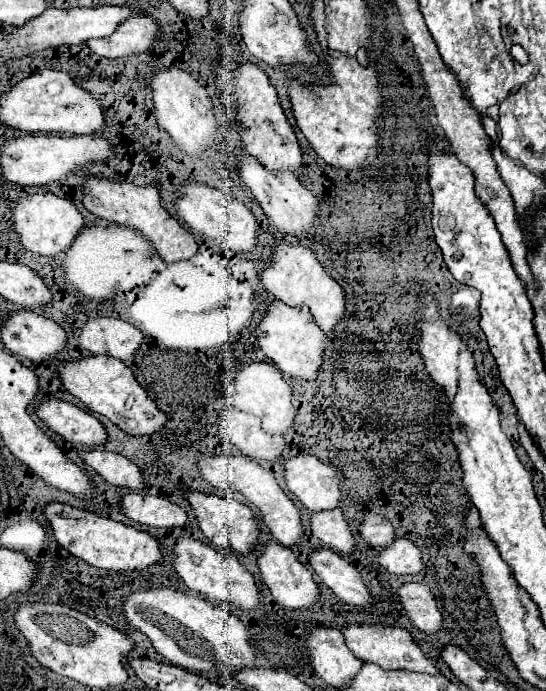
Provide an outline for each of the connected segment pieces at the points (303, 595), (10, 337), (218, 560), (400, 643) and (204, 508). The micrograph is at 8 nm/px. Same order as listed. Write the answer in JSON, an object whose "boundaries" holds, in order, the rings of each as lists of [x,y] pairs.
{"boundaries":[[[[267,540],[261,548],[261,554],[257,558],[257,566],[261,572],[261,580],[263,584],[269,588],[269,592],[273,594],[275,602],[285,606],[285,608],[293,608],[293,610],[301,610],[301,608],[309,608],[317,602],[319,596],[319,588],[313,582],[313,574],[311,570],[307,570],[297,556],[293,554],[291,548],[285,548],[273,540]]],[[[17,310],[1,322],[1,342],[17,356],[43,362],[65,350],[67,332],[35,312]]],[[[179,538],[173,544],[173,570],[175,574],[185,582],[185,586],[209,600],[221,600],[231,602],[243,610],[251,610],[259,604],[259,590],[255,586],[253,576],[243,570],[239,560],[235,556],[227,556],[199,540],[191,538]]],[[[349,624],[341,628],[341,634],[345,638],[345,644],[349,650],[363,662],[373,662],[385,670],[411,670],[411,672],[427,672],[427,674],[439,674],[435,662],[425,658],[421,648],[413,642],[413,636],[405,628],[397,626],[385,626],[385,624]]],[[[183,490],[183,496],[191,504],[195,520],[197,520],[201,532],[205,534],[205,538],[209,538],[215,544],[215,538],[219,540],[221,530],[227,528],[227,536],[229,536],[231,548],[235,552],[247,554],[247,552],[253,550],[253,546],[259,538],[259,528],[257,528],[257,520],[253,518],[253,512],[251,512],[249,506],[245,506],[237,500],[231,500],[231,498],[221,498],[221,496],[215,496],[215,494],[203,494],[203,492],[197,492],[197,490]]]]}

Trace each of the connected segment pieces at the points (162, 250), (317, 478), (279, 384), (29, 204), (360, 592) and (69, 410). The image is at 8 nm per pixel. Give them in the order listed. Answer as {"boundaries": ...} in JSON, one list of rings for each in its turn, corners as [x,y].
{"boundaries":[[[[85,176],[83,206],[91,214],[95,214],[97,218],[103,218],[107,222],[117,222],[117,224],[131,226],[131,228],[139,230],[145,238],[149,238],[153,242],[159,256],[169,264],[179,262],[179,260],[187,260],[197,252],[195,238],[173,216],[169,216],[169,212],[161,206],[159,192],[157,192],[155,186],[139,188],[139,186],[133,186],[129,182],[97,178],[97,176]]],[[[291,456],[283,462],[285,486],[295,498],[311,510],[337,508],[343,500],[339,478],[333,468],[315,456]]],[[[253,362],[249,366],[243,366],[237,370],[233,378],[233,398],[231,404],[237,410],[255,414],[263,420],[263,428],[269,434],[283,434],[287,428],[295,426],[295,408],[291,404],[291,388],[283,380],[281,372],[271,362]]],[[[43,192],[21,196],[11,212],[11,220],[13,220],[15,232],[19,234],[21,244],[27,250],[43,254],[43,256],[55,256],[55,254],[65,252],[69,244],[73,242],[73,238],[77,236],[79,228],[83,226],[83,216],[71,204],[71,200],[55,196],[55,194],[43,194]]],[[[315,548],[307,556],[309,566],[333,594],[351,606],[365,606],[373,602],[367,586],[353,564],[327,548]]],[[[45,398],[35,408],[35,414],[43,420],[47,428],[77,446],[93,448],[105,444],[107,440],[103,424],[93,414],[81,410],[71,402],[59,398]]]]}

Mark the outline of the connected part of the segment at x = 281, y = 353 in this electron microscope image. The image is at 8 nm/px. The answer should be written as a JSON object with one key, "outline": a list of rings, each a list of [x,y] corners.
{"outline":[[[271,300],[261,322],[253,328],[253,336],[257,338],[261,352],[269,360],[273,360],[281,372],[289,376],[299,376],[305,380],[315,380],[319,376],[319,366],[323,362],[325,334],[315,324],[311,312],[305,306],[293,308],[281,300]]]}

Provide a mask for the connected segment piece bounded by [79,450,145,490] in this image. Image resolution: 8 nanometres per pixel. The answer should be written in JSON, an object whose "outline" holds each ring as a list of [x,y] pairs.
{"outline":[[[87,450],[79,452],[79,458],[91,466],[107,484],[141,490],[145,486],[139,468],[121,454],[105,452],[105,450]]]}

